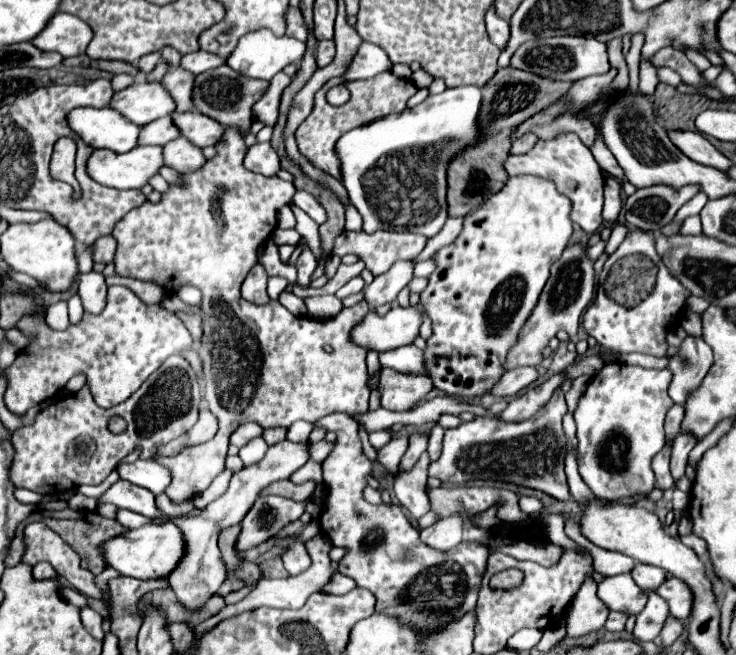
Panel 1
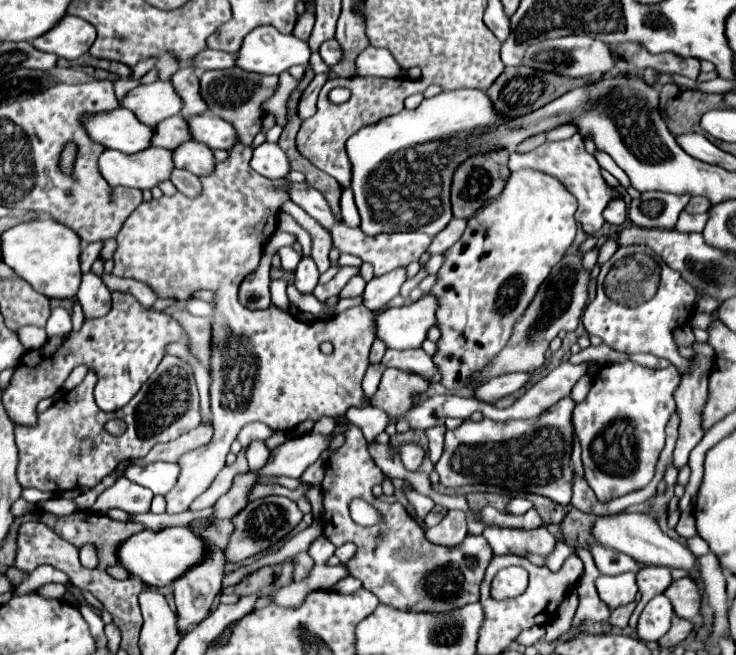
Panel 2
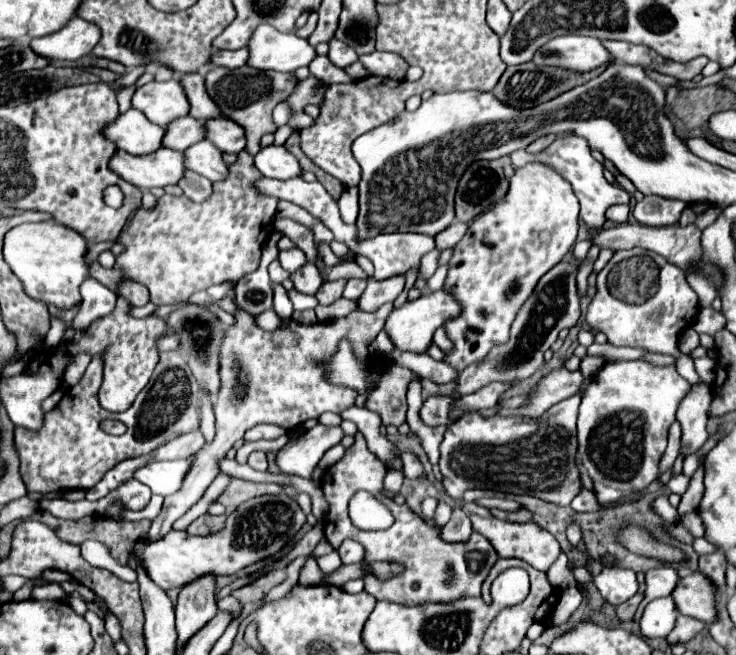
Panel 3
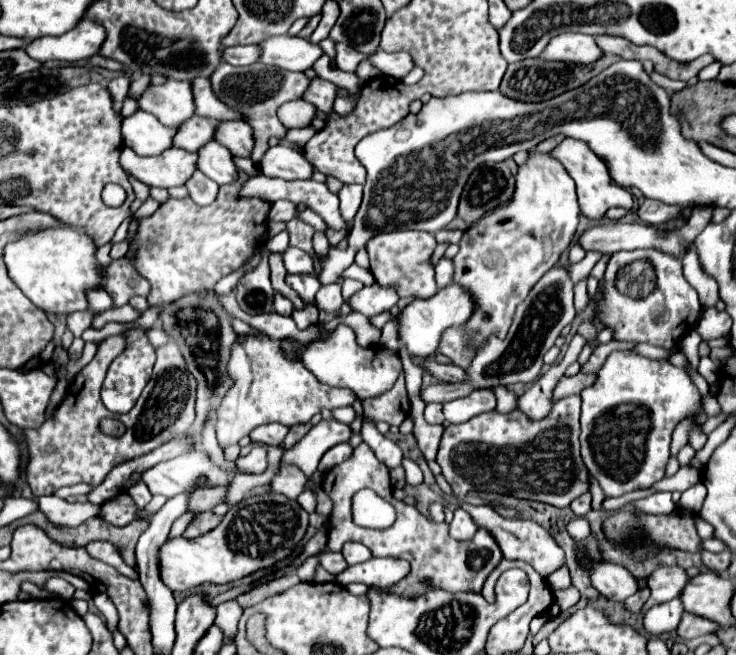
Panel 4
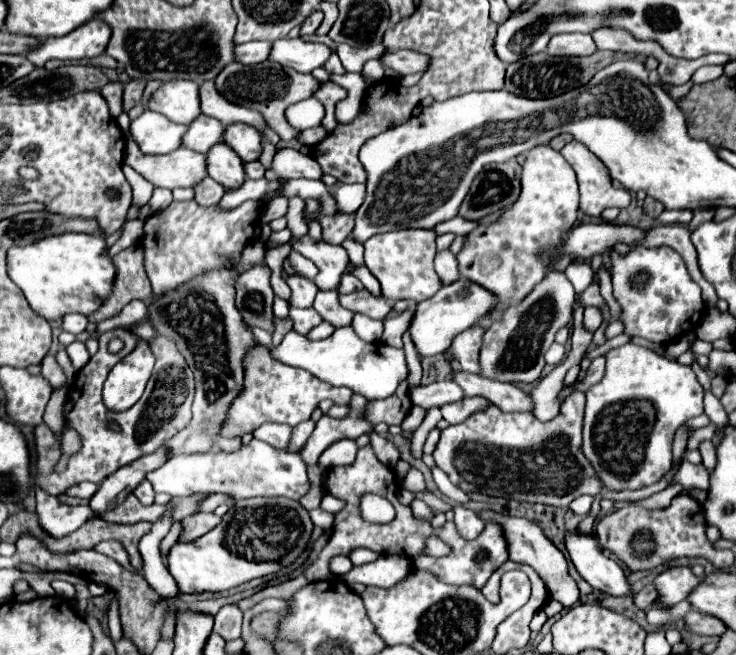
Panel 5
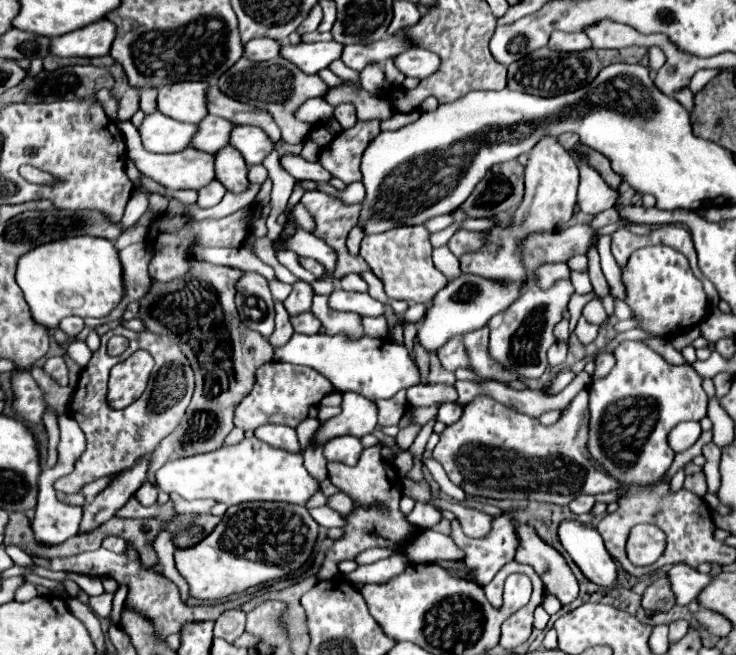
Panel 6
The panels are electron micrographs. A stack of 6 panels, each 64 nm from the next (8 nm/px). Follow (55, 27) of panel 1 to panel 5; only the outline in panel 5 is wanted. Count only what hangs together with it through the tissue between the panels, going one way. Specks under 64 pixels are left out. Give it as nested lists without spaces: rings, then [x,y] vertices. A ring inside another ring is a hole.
[[[92,18],[86,24],[78,26],[72,34],[66,34],[62,38],[44,38],[38,48],[26,54],[26,58],[32,60],[34,66],[44,66],[52,58],[56,60],[94,58],[104,52],[108,40],[110,28],[102,20]]]

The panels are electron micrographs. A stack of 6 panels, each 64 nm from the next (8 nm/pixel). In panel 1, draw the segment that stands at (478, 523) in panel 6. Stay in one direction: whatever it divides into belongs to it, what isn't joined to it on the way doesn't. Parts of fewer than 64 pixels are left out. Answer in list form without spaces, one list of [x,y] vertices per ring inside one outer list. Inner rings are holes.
[[[452,516],[448,520],[438,520],[436,524],[420,530],[420,540],[436,548],[440,552],[446,552],[448,548],[454,548],[462,540],[462,524],[458,516]]]

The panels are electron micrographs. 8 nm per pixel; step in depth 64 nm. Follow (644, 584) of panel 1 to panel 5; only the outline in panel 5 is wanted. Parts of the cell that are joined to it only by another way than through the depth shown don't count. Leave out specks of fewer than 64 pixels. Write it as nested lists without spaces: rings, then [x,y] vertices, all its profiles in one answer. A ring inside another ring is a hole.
[[[674,566],[674,568],[660,572],[654,578],[654,586],[658,592],[656,606],[672,606],[680,600],[686,600],[688,592],[698,582],[700,582],[700,578],[694,576],[688,566]]]

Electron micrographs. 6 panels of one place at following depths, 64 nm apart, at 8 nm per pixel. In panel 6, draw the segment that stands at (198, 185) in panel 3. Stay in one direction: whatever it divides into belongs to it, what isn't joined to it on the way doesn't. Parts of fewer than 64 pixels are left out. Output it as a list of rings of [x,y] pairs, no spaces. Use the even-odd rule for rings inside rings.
[[[212,180],[210,184],[206,184],[204,188],[200,188],[198,190],[198,206],[200,208],[208,208],[208,206],[216,206],[220,200],[222,200],[222,196],[226,194],[226,188],[218,182],[218,180]]]

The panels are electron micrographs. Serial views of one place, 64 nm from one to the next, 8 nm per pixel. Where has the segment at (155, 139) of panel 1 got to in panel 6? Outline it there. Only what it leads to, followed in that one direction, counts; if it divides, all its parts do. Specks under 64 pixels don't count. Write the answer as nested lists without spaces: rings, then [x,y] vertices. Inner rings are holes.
[[[208,114],[198,124],[198,130],[192,136],[190,146],[196,150],[202,150],[202,152],[216,152],[228,144],[230,130],[232,130],[232,124],[228,120]]]

